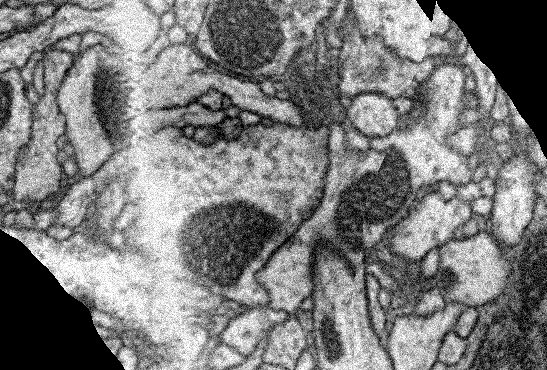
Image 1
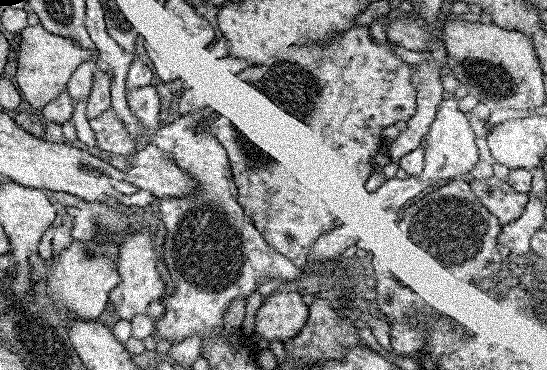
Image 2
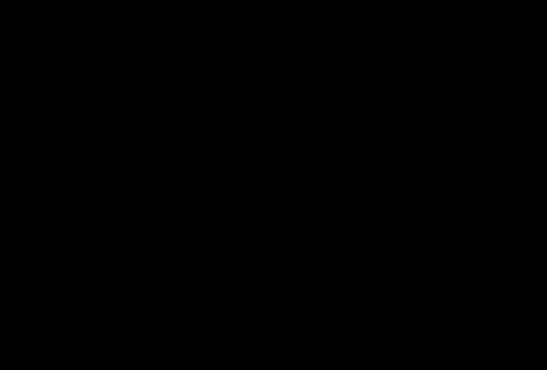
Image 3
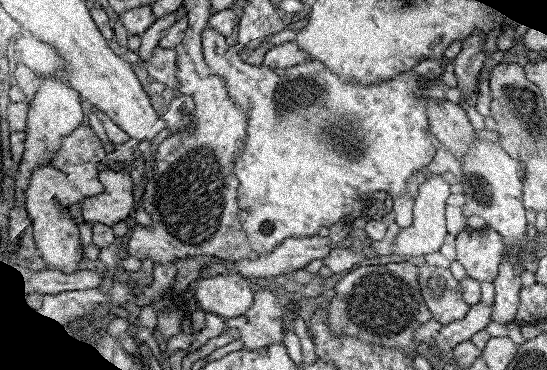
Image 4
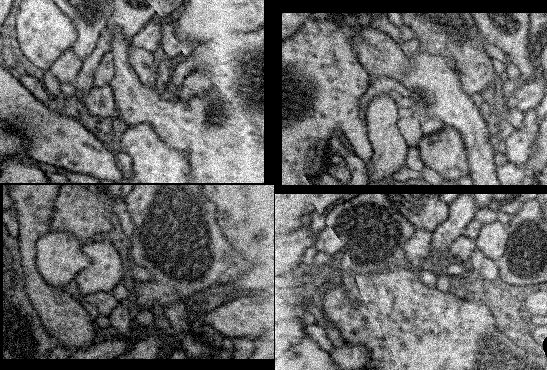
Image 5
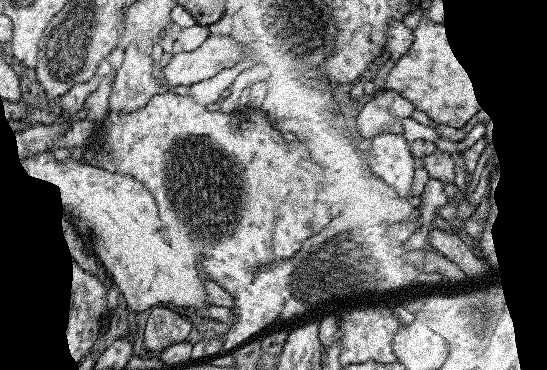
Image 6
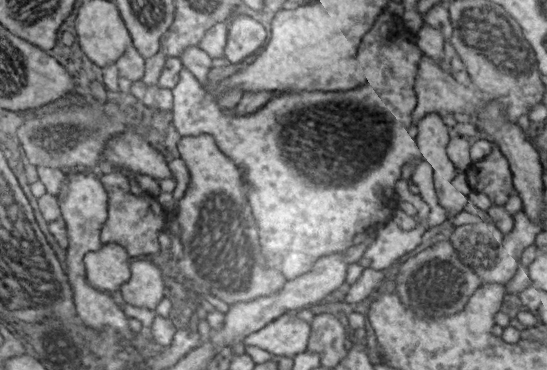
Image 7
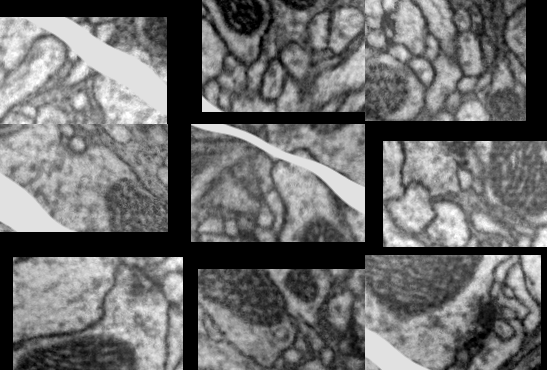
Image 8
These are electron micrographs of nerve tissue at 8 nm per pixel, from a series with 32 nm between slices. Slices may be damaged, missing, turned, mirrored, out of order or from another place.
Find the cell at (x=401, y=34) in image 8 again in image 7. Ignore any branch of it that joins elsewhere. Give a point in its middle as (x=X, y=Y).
(x=492, y=177)

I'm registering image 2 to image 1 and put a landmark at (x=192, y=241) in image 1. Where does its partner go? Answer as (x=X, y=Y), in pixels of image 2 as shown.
(x=301, y=74)

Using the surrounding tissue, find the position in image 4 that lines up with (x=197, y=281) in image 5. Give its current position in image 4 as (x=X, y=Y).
(x=194, y=247)

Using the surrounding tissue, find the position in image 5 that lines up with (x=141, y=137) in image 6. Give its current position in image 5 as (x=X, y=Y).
(x=333, y=50)

